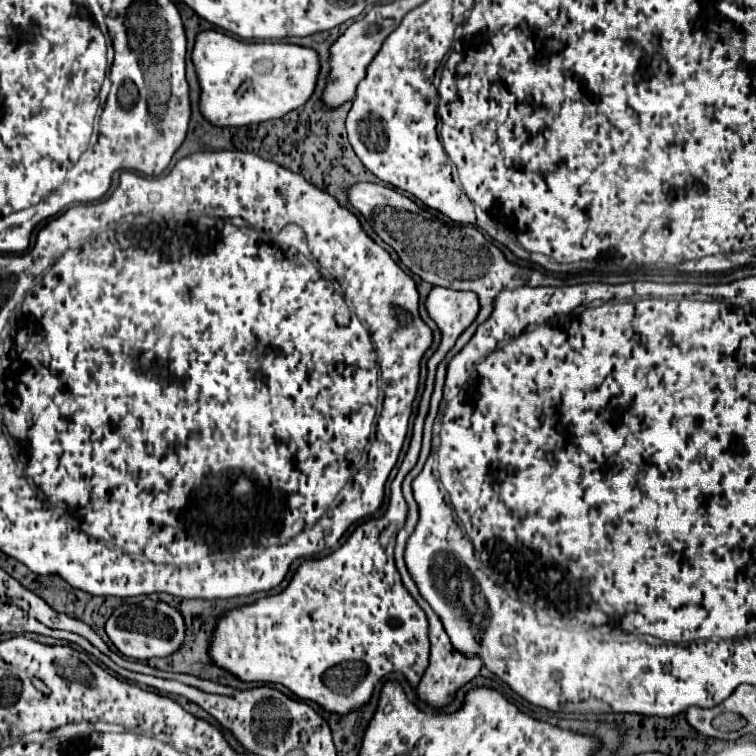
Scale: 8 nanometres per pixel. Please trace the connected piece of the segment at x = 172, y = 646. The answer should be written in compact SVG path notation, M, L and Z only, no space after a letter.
M145 599L141 605L121 605L113 611L113 615L105 623L107 637L111 643L131 659L147 659L147 657L167 657L175 653L185 639L185 623L177 609L167 603L155 603Z

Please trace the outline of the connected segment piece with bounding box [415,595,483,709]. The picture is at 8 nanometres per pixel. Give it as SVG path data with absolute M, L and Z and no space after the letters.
M419 595L415 601L419 603L419 607L423 607L423 611L425 611L425 615L427 615L427 621L429 621L429 641L431 641L429 667L427 667L427 671L425 671L423 679L421 679L421 683L417 685L417 699L423 701L423 703L427 703L427 705L433 707L433 709L441 709L441 707L445 707L445 705L451 703L453 695L455 695L465 683L469 683L471 679L475 679L475 677L479 675L483 663L481 663L479 657L467 659L467 657L463 657L461 653L457 653L457 651L451 647L451 641L449 641L449 637L447 637L447 633L445 633L441 621L439 621L439 617L437 617L435 611L427 605L427 601L425 601L421 595Z

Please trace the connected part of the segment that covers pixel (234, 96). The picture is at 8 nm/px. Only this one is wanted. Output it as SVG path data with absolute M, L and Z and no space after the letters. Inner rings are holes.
M201 31L191 53L201 97L201 115L215 127L243 127L305 105L319 73L319 57L309 47L291 43L249 43L221 31Z

